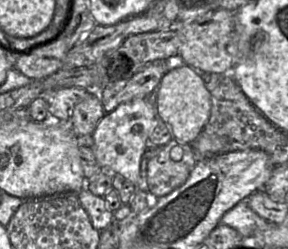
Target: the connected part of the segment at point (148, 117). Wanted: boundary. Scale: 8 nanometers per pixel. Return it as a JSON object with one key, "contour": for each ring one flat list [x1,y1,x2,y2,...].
{"contour":[[136,98,105,114,92,134,92,149,99,165,104,171,123,175,136,186,136,191,148,191,148,184,140,175,140,166,156,118,155,105,148,98]]}

